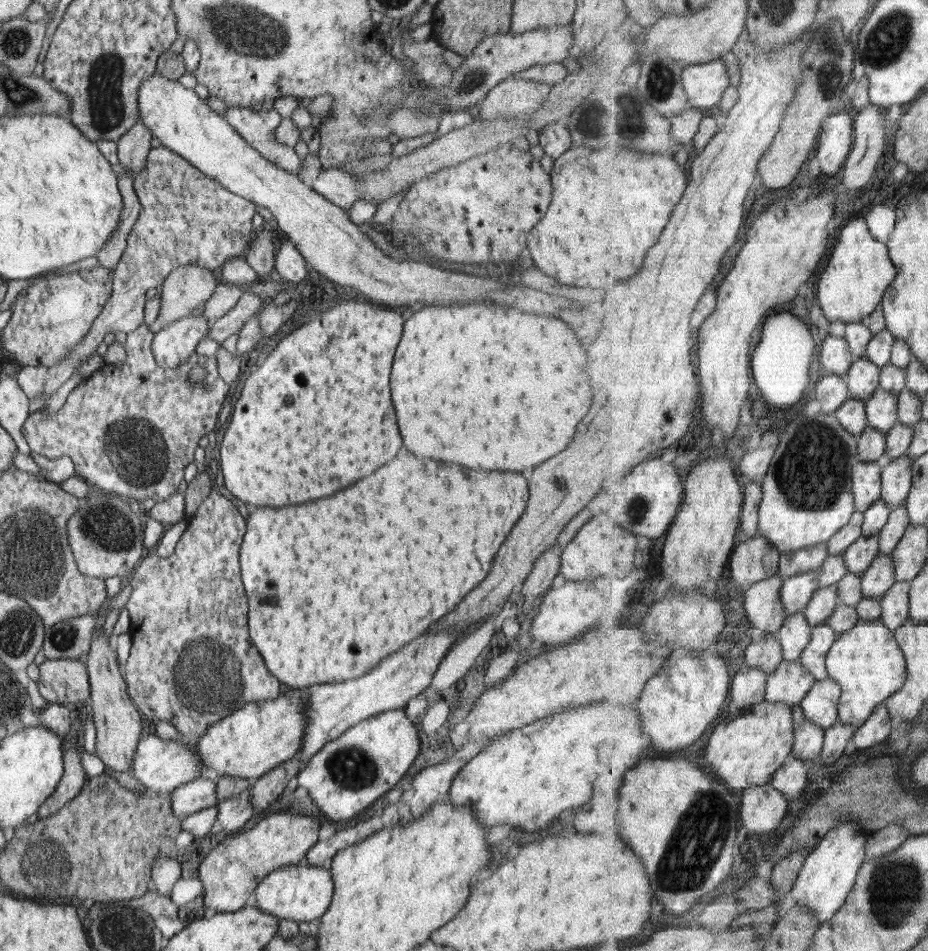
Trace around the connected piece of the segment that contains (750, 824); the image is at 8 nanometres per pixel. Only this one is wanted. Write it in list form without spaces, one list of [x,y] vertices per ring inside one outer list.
[[[773,783],[746,789],[742,811],[743,825],[750,834],[768,834],[776,828],[784,830],[786,826],[782,822],[790,806],[790,797]]]

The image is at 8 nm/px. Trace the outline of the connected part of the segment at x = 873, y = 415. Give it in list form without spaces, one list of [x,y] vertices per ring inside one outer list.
[[[884,387],[867,401],[872,426],[889,433],[900,422],[900,395]]]

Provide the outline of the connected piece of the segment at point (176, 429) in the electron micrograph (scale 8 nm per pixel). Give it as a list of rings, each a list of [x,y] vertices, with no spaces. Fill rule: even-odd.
[[[142,324],[136,330],[127,334],[126,343],[123,345],[126,351],[126,359],[122,363],[110,364],[105,363],[102,368],[90,375],[90,380],[82,381],[76,388],[70,392],[68,398],[62,409],[54,412],[48,411],[36,411],[30,412],[24,426],[22,433],[26,437],[26,442],[32,452],[37,452],[46,458],[55,459],[60,456],[70,456],[75,466],[75,474],[78,478],[82,478],[84,482],[87,482],[93,489],[101,490],[104,493],[116,493],[125,499],[136,499],[139,502],[144,501],[146,498],[152,498],[156,502],[162,501],[172,493],[176,493],[178,486],[182,479],[184,479],[184,467],[194,462],[194,453],[196,447],[199,446],[198,442],[202,436],[207,435],[210,431],[216,430],[219,426],[218,413],[226,400],[226,396],[231,393],[229,385],[218,375],[218,365],[216,357],[204,356],[197,353],[192,353],[186,362],[178,365],[177,367],[164,368],[159,366],[154,358],[154,352],[152,352],[152,341],[154,340],[154,332],[151,332],[148,325]],[[194,368],[204,368],[206,370],[206,377],[203,381],[191,382],[190,370]]]

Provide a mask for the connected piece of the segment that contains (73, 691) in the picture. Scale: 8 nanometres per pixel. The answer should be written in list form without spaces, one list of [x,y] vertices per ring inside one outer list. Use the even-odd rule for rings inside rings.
[[[46,659],[39,670],[38,690],[49,705],[89,700],[89,674],[79,659]]]

